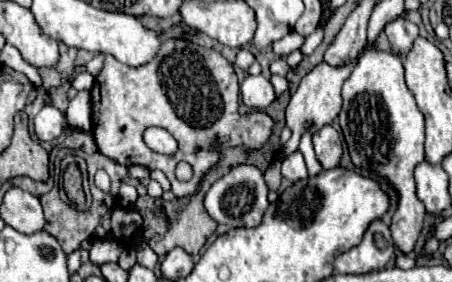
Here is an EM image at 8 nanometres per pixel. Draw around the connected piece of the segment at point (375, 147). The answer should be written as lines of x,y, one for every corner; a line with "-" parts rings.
368,50
350,78
342,86
344,106
340,112
340,128
348,144
350,160
360,170
386,176
388,184
398,192
398,206
392,216
392,238
402,254
410,254
422,234
426,210
416,196
414,168
424,160
424,116
420,114
412,92
404,82
402,58
392,52

